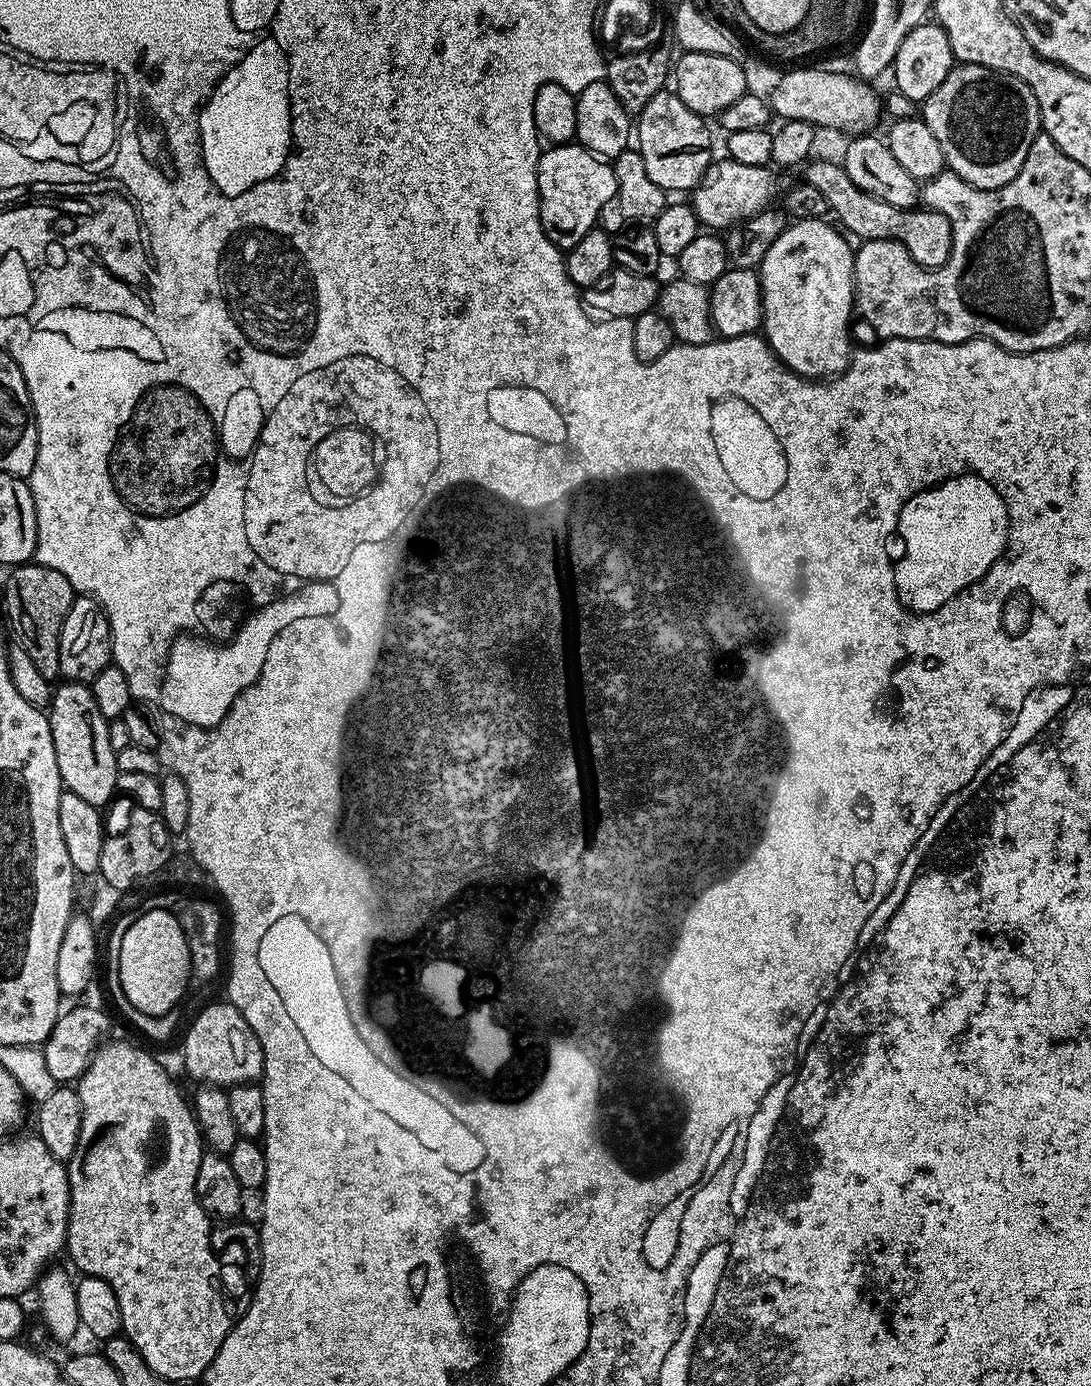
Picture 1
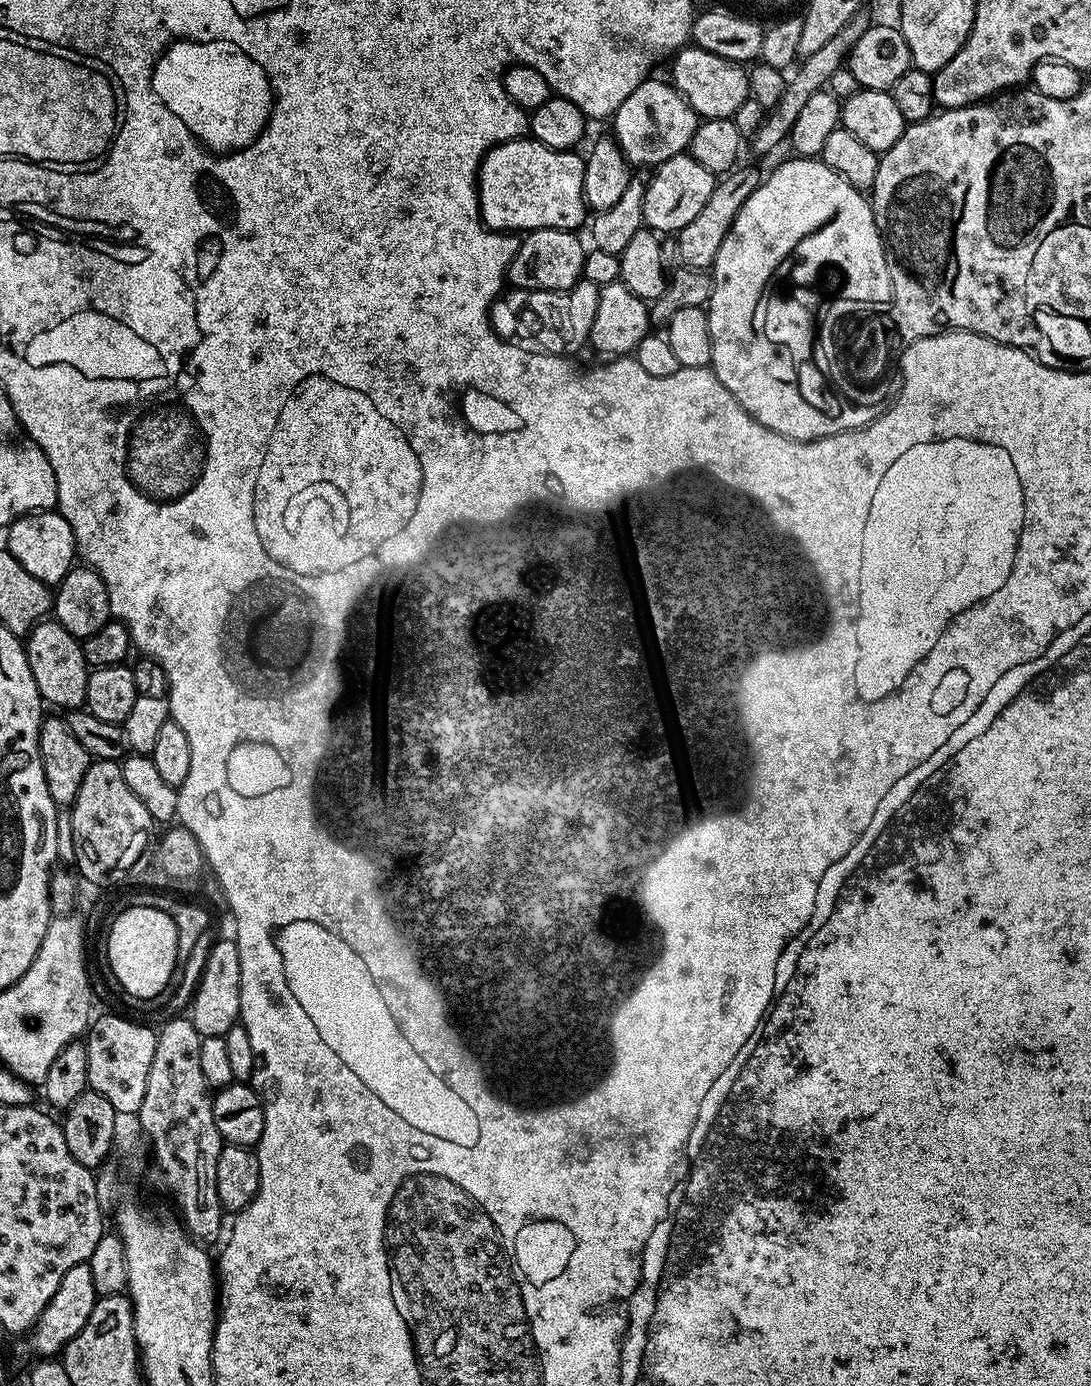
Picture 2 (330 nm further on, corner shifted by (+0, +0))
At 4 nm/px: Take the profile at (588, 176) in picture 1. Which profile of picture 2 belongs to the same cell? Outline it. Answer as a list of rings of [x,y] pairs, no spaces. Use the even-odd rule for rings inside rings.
[[[521,138],[518,140],[508,140],[504,144],[498,144],[494,148],[488,149],[484,153],[484,161],[480,163],[480,175],[478,177],[478,191],[480,193],[480,218],[486,227],[492,229],[493,232],[507,232],[527,234],[538,230],[539,228],[567,228],[569,230],[579,229],[579,224],[584,220],[584,212],[586,213],[586,205],[584,202],[584,161],[575,151],[554,150],[550,146],[546,146],[542,142],[531,138]]]

